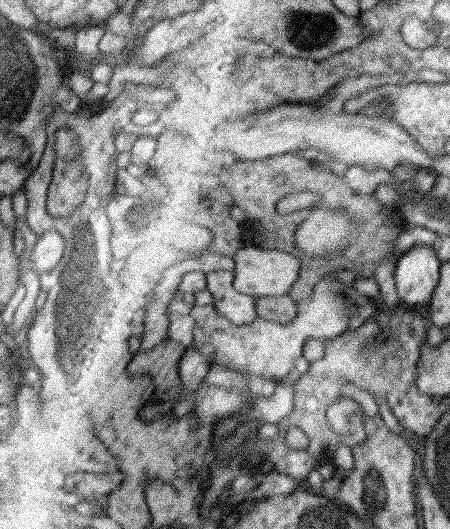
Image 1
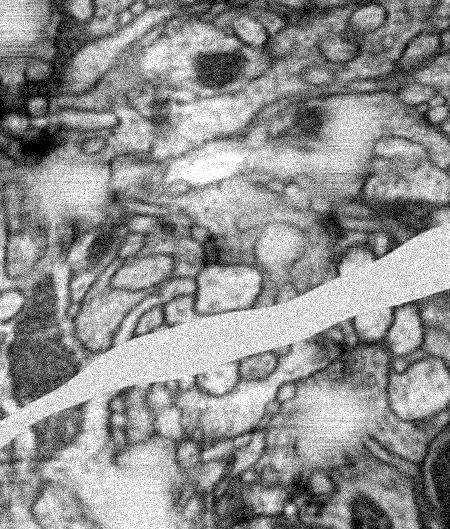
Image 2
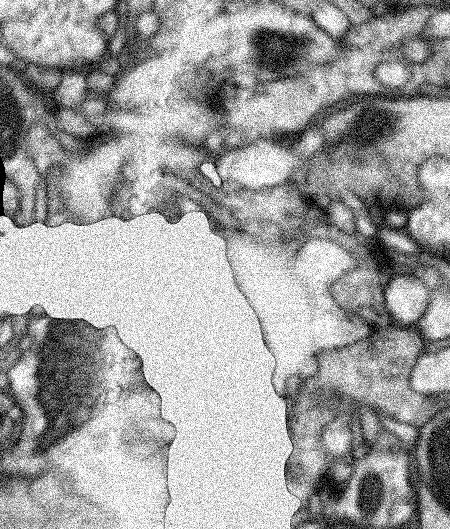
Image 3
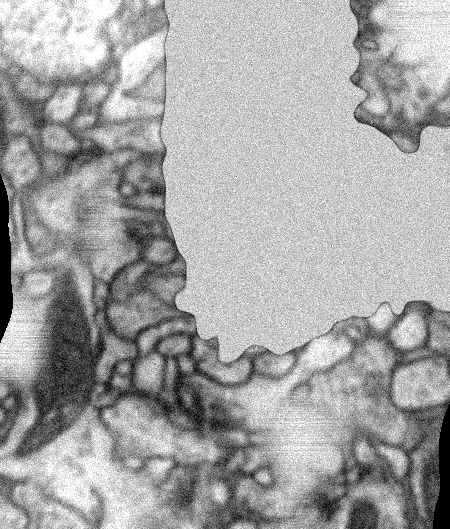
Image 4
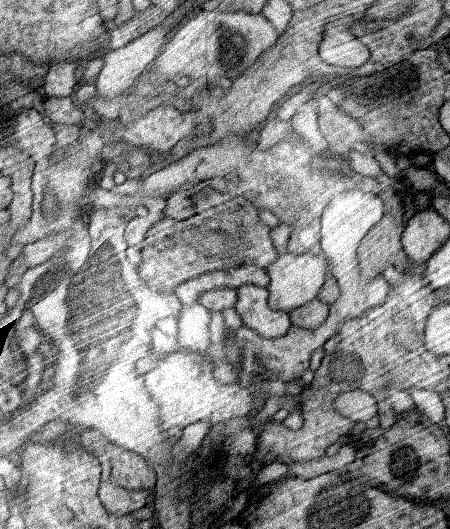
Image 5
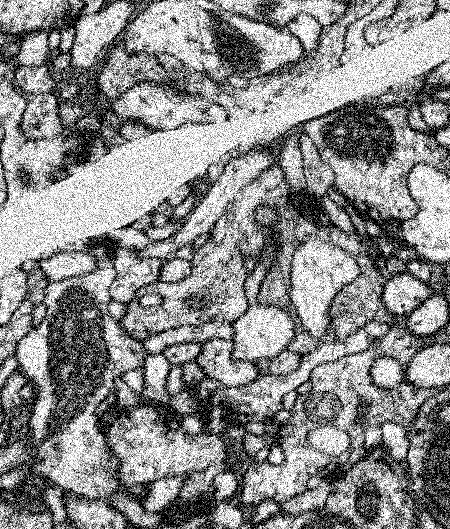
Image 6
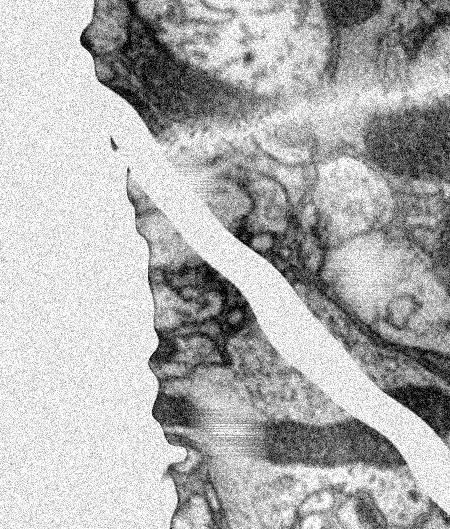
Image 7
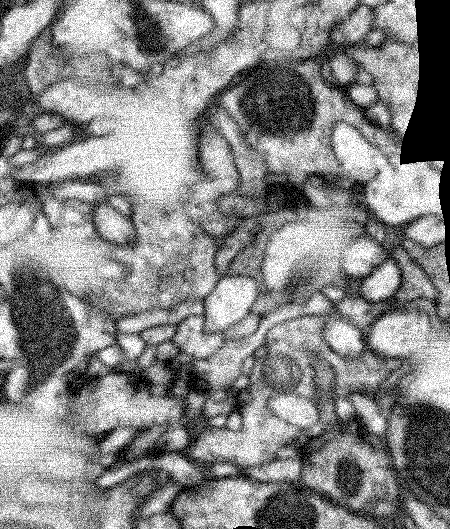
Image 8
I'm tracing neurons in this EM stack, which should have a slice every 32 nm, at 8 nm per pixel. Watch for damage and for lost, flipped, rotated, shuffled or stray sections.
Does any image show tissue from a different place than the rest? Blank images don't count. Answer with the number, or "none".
7

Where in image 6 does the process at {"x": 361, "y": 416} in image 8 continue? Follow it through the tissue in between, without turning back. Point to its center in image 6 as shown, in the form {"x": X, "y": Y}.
{"x": 395, "y": 438}

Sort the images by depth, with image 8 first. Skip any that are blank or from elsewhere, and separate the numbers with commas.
8, 6, 5, 4, 3, 2, 1

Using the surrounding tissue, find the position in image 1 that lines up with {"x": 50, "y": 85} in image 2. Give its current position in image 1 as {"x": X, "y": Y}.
{"x": 119, "y": 59}

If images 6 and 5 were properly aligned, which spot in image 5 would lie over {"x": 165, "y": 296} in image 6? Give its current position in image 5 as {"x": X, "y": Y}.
{"x": 175, "y": 237}

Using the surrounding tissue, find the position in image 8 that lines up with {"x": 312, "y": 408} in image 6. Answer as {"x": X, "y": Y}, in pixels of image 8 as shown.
{"x": 270, "y": 372}

